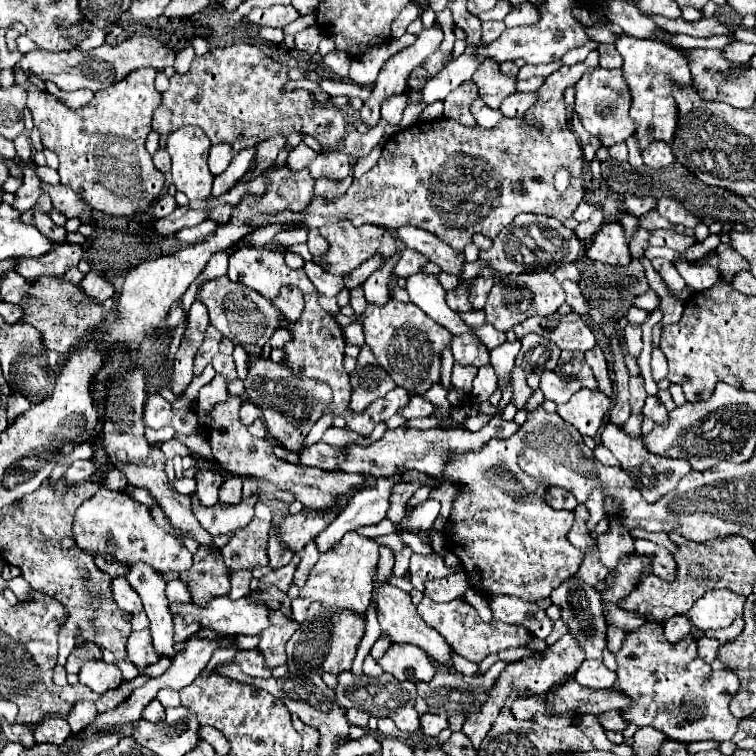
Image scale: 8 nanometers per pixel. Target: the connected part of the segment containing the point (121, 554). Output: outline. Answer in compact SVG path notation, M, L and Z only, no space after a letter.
M100 488L90 500L86 500L78 508L74 516L72 532L74 532L74 540L78 548L82 548L84 552L92 556L108 554L126 564L140 560L154 568L158 568L158 562L162 562L160 566L166 566L166 564L170 566L172 546L182 546L180 540L176 540L174 536L170 536L156 524L156 520L150 516L148 506L136 502L126 492L112 492L106 488Z

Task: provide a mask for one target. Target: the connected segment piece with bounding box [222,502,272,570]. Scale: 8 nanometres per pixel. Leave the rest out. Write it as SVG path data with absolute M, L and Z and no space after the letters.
M264 502L256 504L256 512L252 522L238 530L234 538L222 548L224 562L230 570L252 570L254 566L268 566L268 528L270 528L270 508Z

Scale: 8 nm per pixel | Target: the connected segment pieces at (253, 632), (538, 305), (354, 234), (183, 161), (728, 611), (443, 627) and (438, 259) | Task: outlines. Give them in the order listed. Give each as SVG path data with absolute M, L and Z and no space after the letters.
M216 596L212 598L206 606L198 606L194 602L172 602L170 604L170 614L184 618L188 624L198 622L202 628L210 628L218 634L248 634L248 636L258 636L262 628L268 624L268 608L262 602L256 602L252 598L240 598L240 600L230 600L228 596Z
M524 272L524 274L508 274L508 278L500 278L486 300L484 312L486 322L492 324L496 330L506 332L514 324L530 318L530 316L550 316L558 310L558 306L564 302L564 290L556 282L556 278L550 272Z
M340 220L336 224L319 228L320 234L330 242L328 254L322 258L322 268L330 274L346 276L352 272L360 262L368 260L372 254L382 254L384 258L392 256L396 252L396 240L386 228L378 228L376 224L362 224L354 226L350 220Z
M184 126L170 134L166 150L172 156L172 182L190 200L210 196L214 174L208 168L210 138L196 126Z
M714 590L698 598L688 616L698 630L726 628L744 612L744 596L730 590Z
M424 598L422 604L418 604L418 614L422 616L424 622L428 622L432 628L436 628L460 656L464 656L470 662L480 662L488 654L496 654L496 652L506 650L510 646L524 646L530 640L530 632L526 628L518 628L518 626L502 624L502 622L486 624L474 612L472 606L460 604L460 600L452 600L452 602L446 602L446 604L436 604L436 602Z
M410 224L396 228L394 234L400 246L426 256L430 262L438 264L448 274L456 274L456 276L460 274L464 258L458 260L458 256L454 256L454 250L448 244L442 244L442 240L438 240L434 234Z

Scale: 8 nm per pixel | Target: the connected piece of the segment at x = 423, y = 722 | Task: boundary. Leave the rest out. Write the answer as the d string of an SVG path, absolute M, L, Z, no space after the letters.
M428 712L428 714L420 716L420 726L422 726L422 734L424 736L436 738L444 728L448 728L448 718Z

